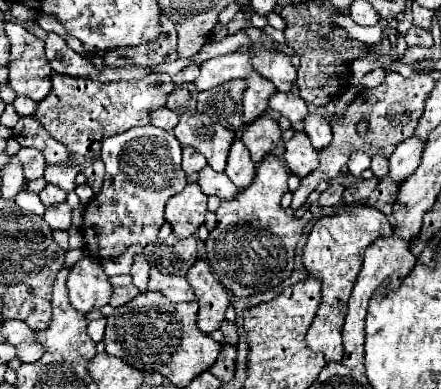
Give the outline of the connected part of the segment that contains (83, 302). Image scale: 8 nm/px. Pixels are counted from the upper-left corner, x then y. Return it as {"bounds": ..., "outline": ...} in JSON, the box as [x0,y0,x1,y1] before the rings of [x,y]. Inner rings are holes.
{"bounds":[68,256,112,314],"outline":[[[84,256],[78,264],[74,264],[68,276],[68,296],[70,304],[78,312],[86,314],[90,310],[102,308],[104,304],[108,304],[110,294],[112,284],[98,260]]]}

